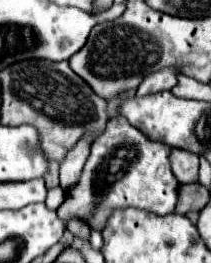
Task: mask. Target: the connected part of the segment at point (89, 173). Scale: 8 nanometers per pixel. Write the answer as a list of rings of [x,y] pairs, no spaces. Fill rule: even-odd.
[[[125,116],[111,118],[107,122],[103,134],[93,142],[91,158],[87,160],[79,182],[67,190],[63,204],[57,208],[59,218],[65,224],[71,218],[77,218],[77,220],[83,220],[85,224],[89,224],[91,230],[103,232],[109,218],[111,218],[111,212],[115,212],[119,208],[131,208],[133,206],[133,208],[141,208],[141,210],[147,210],[147,212],[157,214],[157,216],[173,214],[175,206],[177,206],[177,196],[179,196],[179,180],[175,178],[175,174],[171,170],[169,156],[171,156],[171,148],[167,144],[149,140],[143,132],[135,130],[135,126],[131,126]]]

